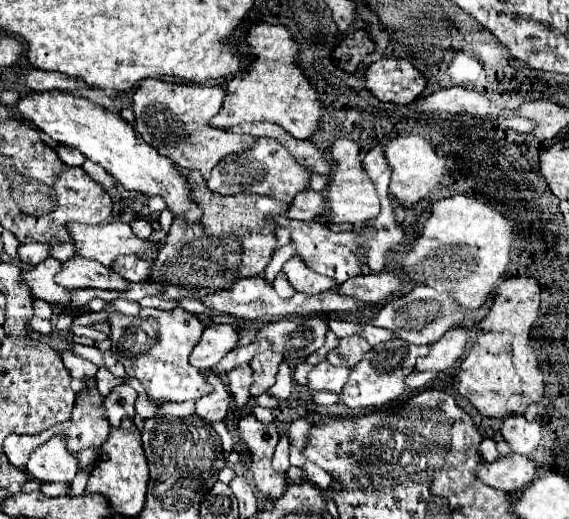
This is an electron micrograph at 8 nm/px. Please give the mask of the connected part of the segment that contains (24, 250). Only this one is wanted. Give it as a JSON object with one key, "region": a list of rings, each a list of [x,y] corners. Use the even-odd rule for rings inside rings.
{"region":[[[19,244],[17,248],[17,254],[19,254],[19,260],[23,264],[29,264],[29,266],[35,266],[39,264],[41,260],[47,258],[49,254],[49,244]]]}

